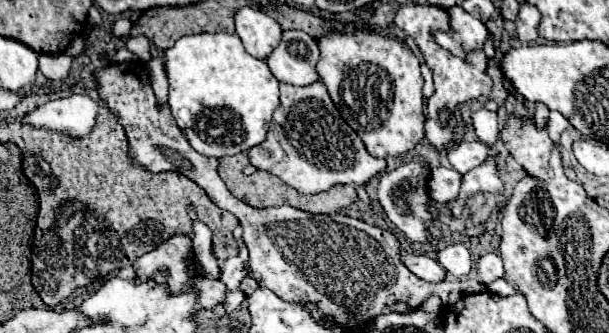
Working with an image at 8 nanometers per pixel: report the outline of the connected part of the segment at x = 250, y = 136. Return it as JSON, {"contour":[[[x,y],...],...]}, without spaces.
{"contour":[[[201,33],[181,37],[171,49],[165,51],[165,65],[169,77],[169,107],[179,129],[199,153],[219,159],[249,151],[253,145],[265,141],[273,111],[280,105],[279,81],[273,77],[265,61],[255,59],[245,51],[237,35]]]}

